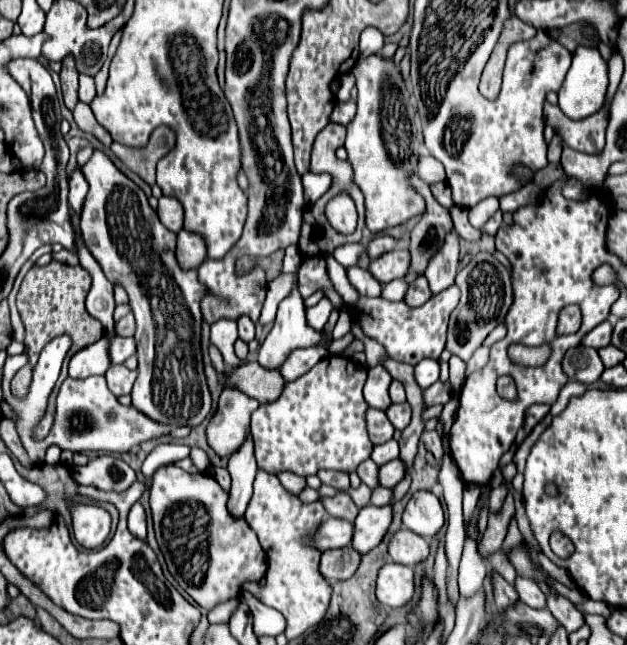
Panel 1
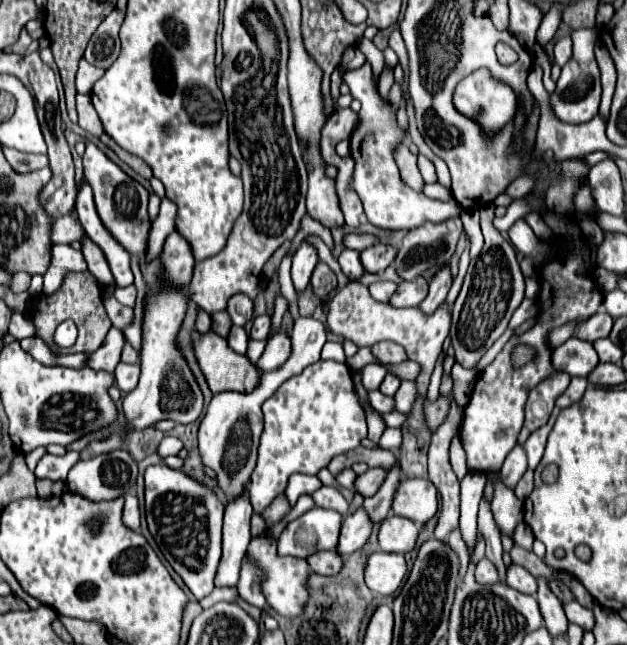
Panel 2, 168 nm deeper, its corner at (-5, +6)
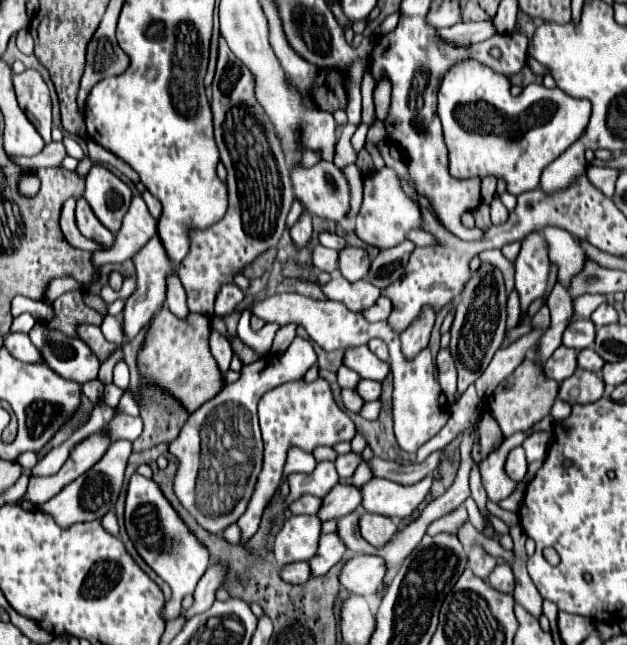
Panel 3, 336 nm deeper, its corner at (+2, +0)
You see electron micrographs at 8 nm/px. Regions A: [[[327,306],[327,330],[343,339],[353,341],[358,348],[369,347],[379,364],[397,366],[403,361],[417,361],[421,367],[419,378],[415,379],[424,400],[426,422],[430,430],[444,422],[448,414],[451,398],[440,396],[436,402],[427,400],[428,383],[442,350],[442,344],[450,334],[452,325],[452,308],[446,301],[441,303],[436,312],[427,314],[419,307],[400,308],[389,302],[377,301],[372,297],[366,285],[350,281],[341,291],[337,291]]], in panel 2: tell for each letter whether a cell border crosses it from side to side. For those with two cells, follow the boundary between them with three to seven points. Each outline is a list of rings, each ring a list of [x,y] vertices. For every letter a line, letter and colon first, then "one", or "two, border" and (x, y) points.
A: two, border (369, 347), (377, 341), (391, 340), (404, 349), (408, 359)

